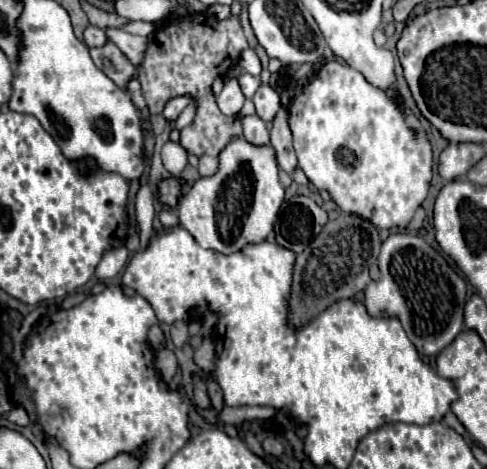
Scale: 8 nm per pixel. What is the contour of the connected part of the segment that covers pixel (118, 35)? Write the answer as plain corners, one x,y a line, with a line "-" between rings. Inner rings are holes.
107,28
105,30
109,40
113,44
119,46
119,50
135,64
139,66
139,62
143,60
143,52
147,50
147,38
145,36
131,36
125,30
115,30
115,28

